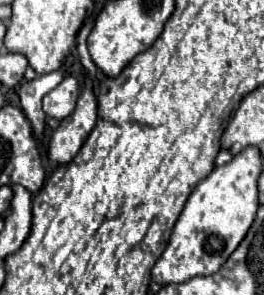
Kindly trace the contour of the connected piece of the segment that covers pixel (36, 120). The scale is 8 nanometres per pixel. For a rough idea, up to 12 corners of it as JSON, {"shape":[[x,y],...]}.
{"shape":[[65,67],[23,83],[21,107],[33,137],[43,145],[45,113],[41,99],[59,85]]}

